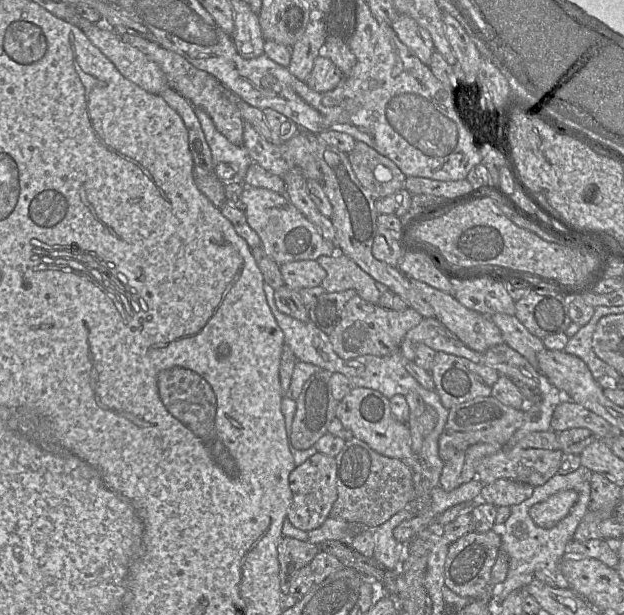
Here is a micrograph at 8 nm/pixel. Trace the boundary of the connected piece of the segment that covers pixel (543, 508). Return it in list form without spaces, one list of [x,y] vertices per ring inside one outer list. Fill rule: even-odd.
[[[575,490],[560,491],[533,505],[529,515],[537,526],[549,529],[569,514],[577,500],[578,493]]]

